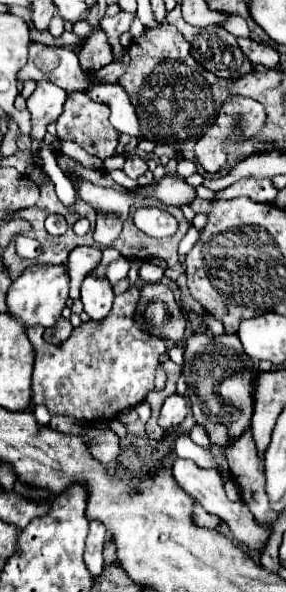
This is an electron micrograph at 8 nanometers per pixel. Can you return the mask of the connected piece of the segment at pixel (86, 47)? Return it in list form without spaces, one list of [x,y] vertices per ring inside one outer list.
[[[99,28],[91,36],[87,36],[87,40],[81,44],[81,50],[77,52],[77,56],[79,56],[81,68],[99,70],[101,66],[109,64],[113,60],[113,50],[111,50],[105,30]]]

